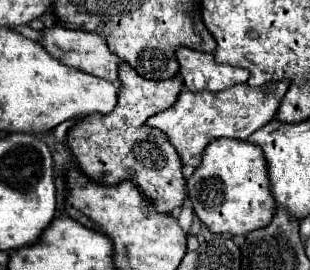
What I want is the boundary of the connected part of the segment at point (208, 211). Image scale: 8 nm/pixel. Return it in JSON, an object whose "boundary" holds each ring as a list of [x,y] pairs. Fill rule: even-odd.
{"boundary":[[[218,138],[204,150],[200,166],[188,178],[188,194],[196,216],[214,234],[246,236],[270,224],[276,204],[268,186],[268,172],[262,150],[248,140]]]}

